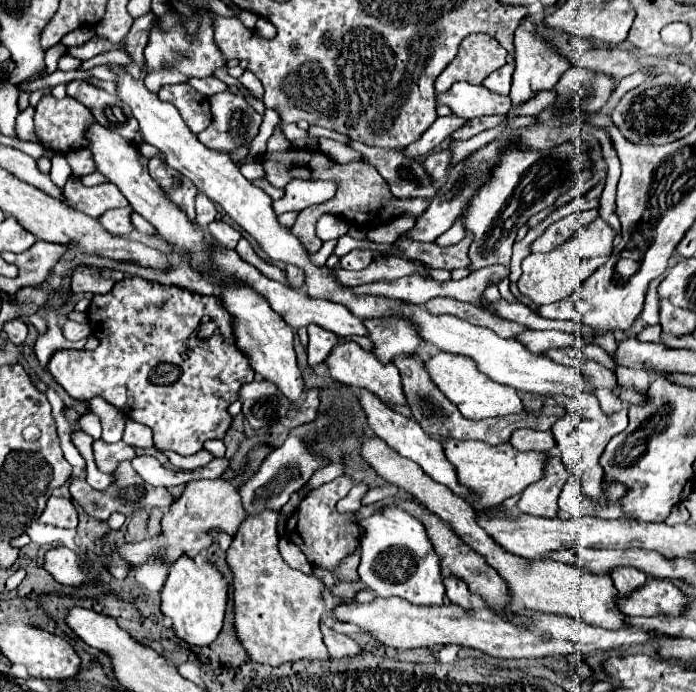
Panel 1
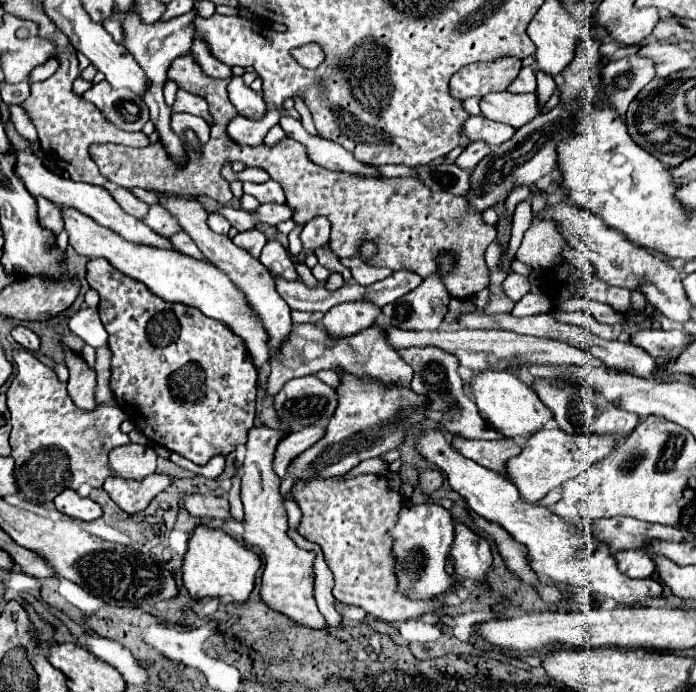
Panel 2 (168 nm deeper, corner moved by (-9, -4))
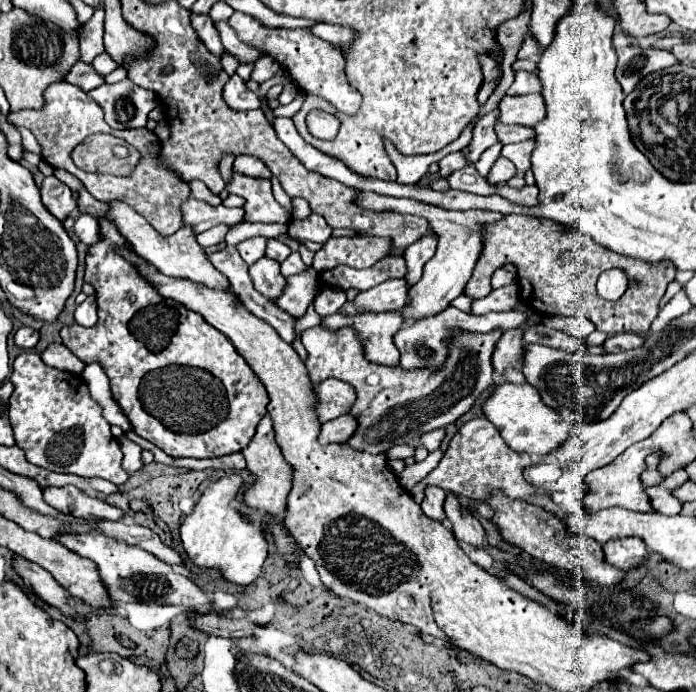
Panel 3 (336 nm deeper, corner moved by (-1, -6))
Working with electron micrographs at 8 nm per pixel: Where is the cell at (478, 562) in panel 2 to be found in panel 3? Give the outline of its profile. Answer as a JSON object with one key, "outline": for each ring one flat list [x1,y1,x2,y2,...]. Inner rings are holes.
{"outline":[[453,495,445,499,445,515,457,541,465,541,475,549,485,547,485,531,481,523,467,509,463,509]]}

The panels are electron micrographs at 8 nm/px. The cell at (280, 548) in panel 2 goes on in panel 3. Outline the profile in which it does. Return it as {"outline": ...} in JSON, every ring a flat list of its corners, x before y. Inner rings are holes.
{"outline":[[265,415,259,425,257,431,251,439,251,443,241,451,245,455,247,461,247,471,253,477,253,483,249,483,243,491,243,503,251,509,261,509,269,515,283,515,285,511,285,497,291,489,291,467,285,463,275,439,273,439,273,423,271,417]]}

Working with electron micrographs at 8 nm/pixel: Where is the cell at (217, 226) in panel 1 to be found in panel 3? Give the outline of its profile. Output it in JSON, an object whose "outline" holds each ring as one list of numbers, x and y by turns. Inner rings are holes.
{"outline":[[251,237,247,241,241,241,237,245,237,251,245,259,247,265,253,265,255,261,259,261,265,255,265,243,267,243,265,237]]}

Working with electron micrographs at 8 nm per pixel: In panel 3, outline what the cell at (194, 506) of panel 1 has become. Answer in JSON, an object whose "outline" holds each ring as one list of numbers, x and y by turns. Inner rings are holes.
{"outline":[[341,415,337,419,331,419,327,423,321,423,319,429,319,443,343,443,351,437,355,431,355,417]]}

